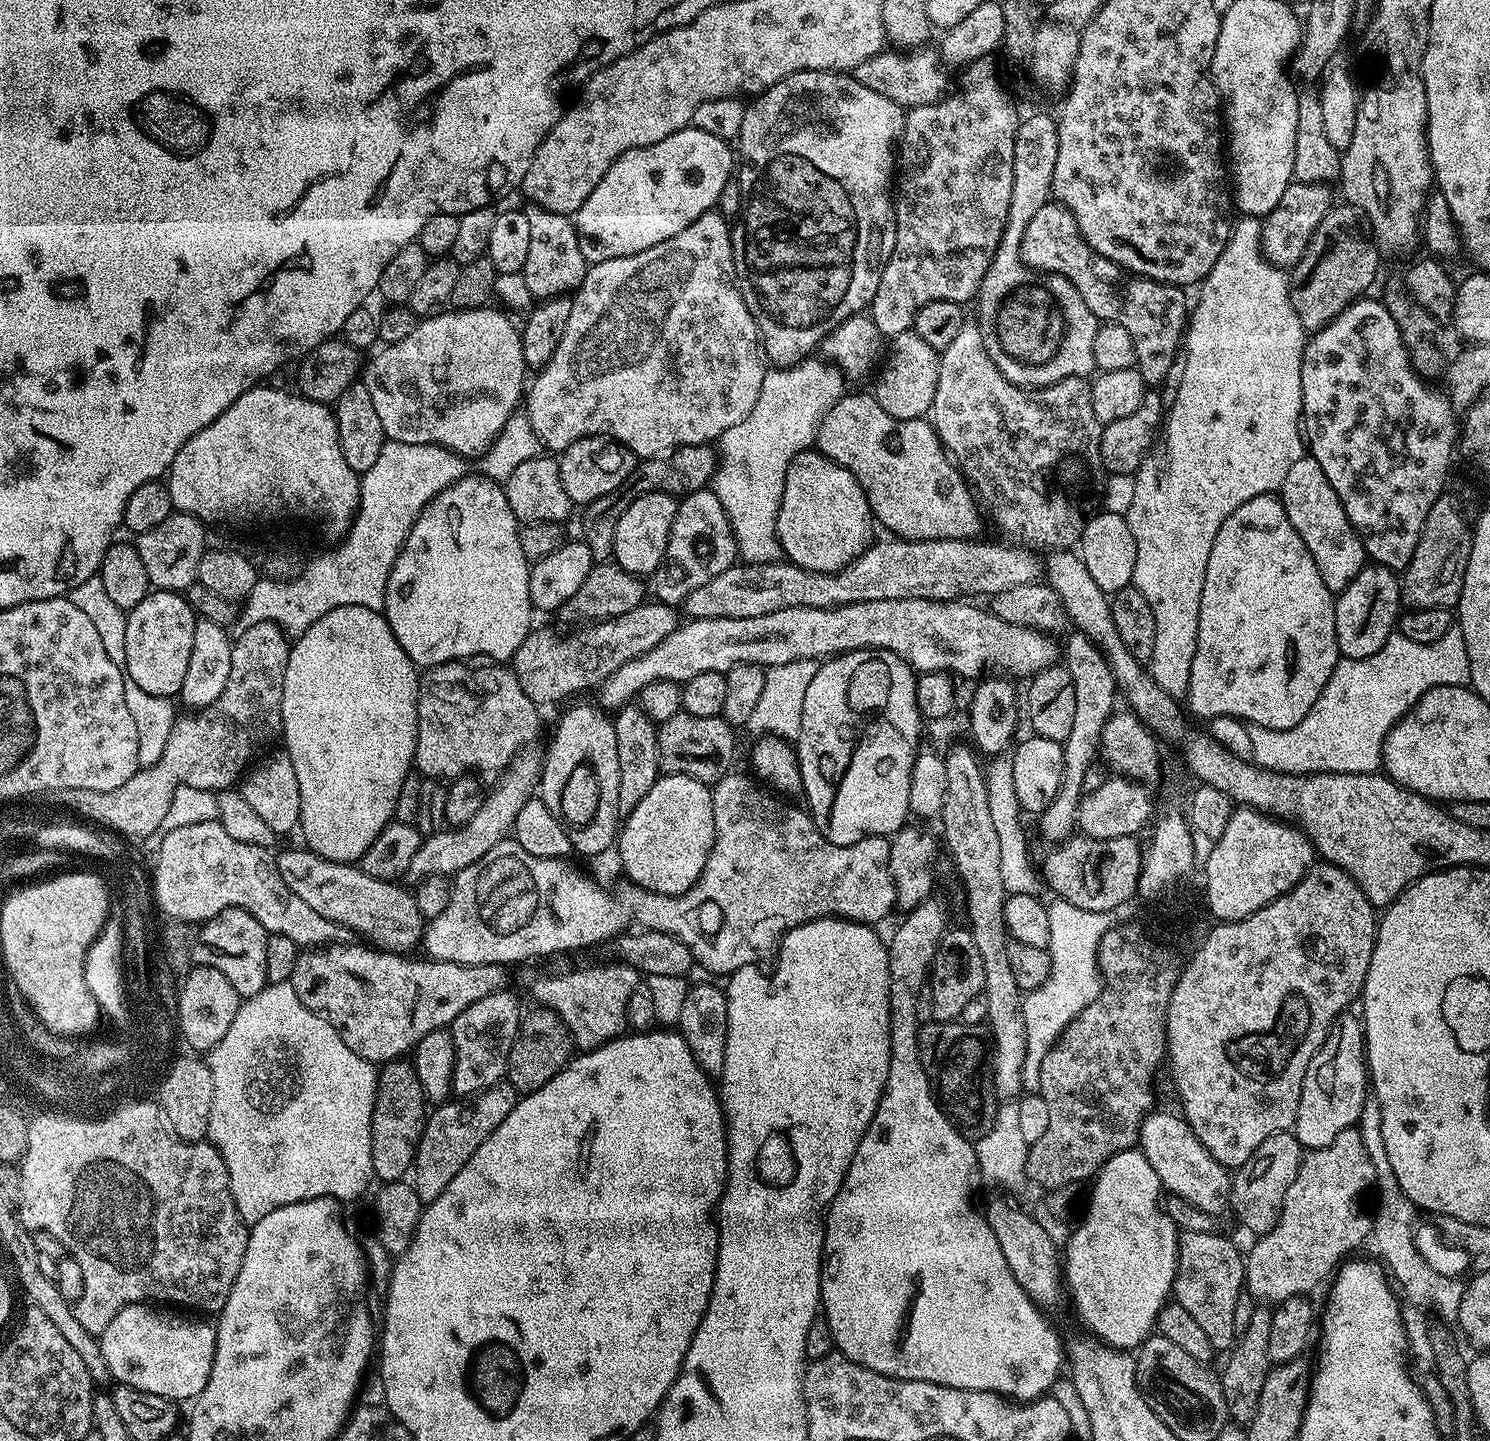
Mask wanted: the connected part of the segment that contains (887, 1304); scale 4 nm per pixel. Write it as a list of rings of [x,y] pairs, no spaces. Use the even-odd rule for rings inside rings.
[[[937,898],[923,900],[917,908],[911,908],[903,917],[904,921],[892,932],[892,940],[887,941],[888,961],[890,962],[890,1070],[886,1074],[886,1086],[882,1090],[882,1098],[878,1102],[878,1110],[874,1110],[874,1118],[864,1131],[862,1142],[858,1142],[858,1150],[850,1162],[850,1170],[846,1170],[846,1178],[826,1209],[823,1217],[824,1225],[824,1257],[820,1263],[820,1303],[822,1314],[830,1326],[832,1343],[841,1356],[850,1358],[870,1370],[895,1380],[921,1380],[934,1382],[938,1386],[950,1386],[964,1390],[964,1382],[968,1376],[974,1378],[990,1378],[997,1390],[1020,1392],[1020,1386],[1028,1386],[1030,1382],[1048,1382],[1057,1380],[1061,1375],[1061,1364],[1066,1358],[1066,1348],[1060,1345],[1060,1336],[1052,1329],[1045,1313],[1029,1298],[1026,1290],[1018,1286],[1014,1274],[1010,1274],[1010,1266],[1006,1266],[1006,1257],[1002,1255],[1002,1246],[998,1246],[998,1238],[994,1238],[994,1230],[990,1230],[987,1219],[976,1213],[972,1199],[976,1196],[976,1187],[982,1184],[978,1158],[973,1141],[964,1135],[957,1125],[948,1118],[948,1113],[940,1107],[932,1090],[932,1081],[920,1057],[920,995],[925,995],[930,984],[932,963],[936,957],[938,946],[944,933],[950,927],[948,908]]]

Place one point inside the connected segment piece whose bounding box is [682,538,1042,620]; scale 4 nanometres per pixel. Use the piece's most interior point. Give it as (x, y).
(929, 569)

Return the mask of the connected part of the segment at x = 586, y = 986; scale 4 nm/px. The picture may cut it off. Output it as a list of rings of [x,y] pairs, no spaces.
[[[592,964],[589,968],[576,968],[573,972],[552,972],[549,976],[540,976],[532,984],[532,996],[541,1008],[548,1008],[560,1015],[560,1021],[567,1026],[572,1035],[572,1043],[577,1049],[591,1050],[602,1046],[607,1040],[614,1040],[625,1031],[626,1002],[634,990],[641,987],[642,976],[628,964]]]

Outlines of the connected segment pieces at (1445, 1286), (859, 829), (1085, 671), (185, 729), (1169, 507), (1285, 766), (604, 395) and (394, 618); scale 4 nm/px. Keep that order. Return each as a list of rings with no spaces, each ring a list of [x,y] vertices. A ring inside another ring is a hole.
[[[1375,1098],[1364,1101],[1362,1114],[1360,1115],[1360,1137],[1366,1150],[1372,1159],[1372,1165],[1376,1171],[1376,1212],[1371,1213],[1372,1230],[1370,1233],[1371,1243],[1376,1243],[1376,1252],[1381,1256],[1383,1267],[1390,1273],[1391,1279],[1402,1289],[1403,1295],[1413,1300],[1420,1308],[1432,1307],[1441,1312],[1446,1319],[1455,1321],[1460,1315],[1460,1303],[1464,1293],[1464,1284],[1455,1284],[1448,1276],[1435,1272],[1428,1265],[1426,1257],[1420,1253],[1416,1245],[1416,1236],[1412,1233],[1412,1223],[1418,1215],[1417,1209],[1406,1198],[1406,1194],[1398,1186],[1398,1182],[1392,1173],[1390,1157],[1386,1154],[1386,1141],[1382,1138],[1382,1110]]]
[[[870,648],[842,652],[838,656],[825,659],[817,667],[814,678],[810,681],[810,687],[806,690],[806,702],[802,702],[802,726],[794,741],[794,747],[798,770],[802,774],[802,786],[804,787],[802,800],[805,800],[803,803],[806,805],[806,811],[812,817],[816,829],[830,842],[834,842],[838,846],[850,846],[861,838],[870,838],[871,836],[891,838],[909,823],[911,770],[915,764],[918,749],[921,747],[919,744],[922,717],[916,701],[917,679],[917,673],[904,657],[877,654]]]
[[[1073,631],[1071,635],[1064,646],[1062,644],[1062,656],[1070,670],[1070,678],[1074,678],[1074,723],[1070,738],[1063,742],[1062,786],[1058,786],[1054,802],[1050,802],[1050,806],[1046,806],[1046,810],[1038,816],[1040,832],[1049,842],[1063,841],[1077,831],[1080,803],[1086,795],[1086,770],[1090,770],[1090,766],[1097,763],[1103,727],[1117,707],[1116,696],[1118,700],[1116,679],[1100,645],[1095,644],[1085,632]]]
[[[270,622],[255,624],[243,629],[239,634],[241,636],[235,637],[230,654],[230,678],[226,678],[226,690],[222,690],[222,694],[210,706],[189,715],[192,716],[189,720],[177,719],[176,725],[170,730],[170,738],[166,738],[166,750],[162,750],[162,758],[158,758],[156,764],[141,767],[117,788],[107,788],[104,791],[98,788],[63,790],[59,793],[58,799],[66,807],[73,808],[78,815],[85,816],[86,819],[93,820],[104,828],[113,828],[114,831],[121,832],[121,837],[155,837],[162,820],[166,817],[166,812],[170,810],[171,798],[180,785],[198,787],[200,790],[215,794],[231,789],[241,779],[242,773],[249,767],[253,757],[257,755],[255,752],[259,748],[267,749],[269,747],[267,744],[275,736],[277,739],[283,733],[282,694],[290,647],[289,637],[285,636],[277,624]]]
[[[1240,216],[1233,223],[1232,232],[1228,235],[1226,246],[1222,250],[1222,254],[1218,258],[1218,262],[1214,262],[1214,266],[1210,270],[1210,274],[1199,285],[1200,297],[1196,300],[1196,305],[1193,303],[1190,308],[1190,321],[1186,326],[1186,333],[1182,339],[1182,359],[1184,361],[1184,369],[1182,370],[1182,386],[1179,387],[1177,398],[1172,404],[1167,405],[1166,419],[1162,424],[1162,444],[1164,440],[1164,469],[1156,476],[1156,468],[1152,462],[1145,462],[1140,465],[1138,471],[1134,474],[1134,498],[1131,499],[1130,508],[1126,515],[1130,532],[1134,536],[1134,546],[1138,546],[1138,558],[1134,561],[1134,578],[1132,584],[1140,591],[1142,598],[1146,598],[1146,602],[1150,602],[1150,610],[1154,610],[1154,654],[1150,661],[1150,671],[1154,682],[1158,682],[1158,686],[1162,686],[1162,690],[1166,690],[1166,694],[1177,698],[1184,698],[1188,695],[1188,687],[1190,686],[1190,666],[1194,662],[1194,650],[1198,646],[1198,610],[1202,606],[1202,582],[1206,582],[1206,562],[1210,562],[1210,546],[1214,546],[1214,538],[1218,534],[1218,530],[1222,526],[1222,522],[1226,522],[1226,518],[1230,518],[1230,514],[1234,514],[1234,510],[1238,510],[1238,506],[1242,506],[1242,502],[1250,502],[1250,498],[1258,498],[1259,496],[1267,496],[1269,494],[1279,493],[1282,482],[1286,482],[1286,473],[1290,471],[1290,466],[1294,466],[1294,462],[1298,462],[1298,458],[1302,458],[1306,454],[1306,441],[1302,435],[1302,421],[1300,419],[1300,411],[1302,410],[1302,354],[1306,343],[1306,330],[1302,326],[1302,322],[1298,322],[1298,314],[1294,310],[1294,306],[1290,302],[1290,276],[1285,269],[1274,266],[1269,260],[1264,257],[1264,251],[1260,248],[1260,230],[1262,224],[1257,217]]]
[[[1454,626],[1438,638],[1438,642],[1410,642],[1410,638],[1393,634],[1378,650],[1378,654],[1370,654],[1368,660],[1349,660],[1342,658],[1330,674],[1322,694],[1318,694],[1318,702],[1310,706],[1310,714],[1298,722],[1298,726],[1290,726],[1290,730],[1275,732],[1266,726],[1248,725],[1252,760],[1256,767],[1271,772],[1309,776],[1319,772],[1337,772],[1338,774],[1366,774],[1380,772],[1384,758],[1384,740],[1388,732],[1402,717],[1414,707],[1431,688],[1438,686],[1467,685],[1470,681],[1470,662],[1466,654],[1466,642],[1462,638],[1462,630]]]
[[[719,211],[702,214],[702,218],[690,222],[686,230],[674,234],[674,238],[666,238],[666,242],[658,242],[658,246],[650,246],[650,250],[642,250],[626,258],[610,258],[606,262],[591,265],[586,278],[571,297],[571,302],[570,322],[566,322],[566,334],[562,334],[562,342],[558,342],[554,358],[550,358],[545,368],[535,373],[536,381],[533,384],[531,381],[526,392],[528,421],[541,445],[549,453],[562,453],[574,442],[587,436],[606,436],[624,445],[640,460],[653,460],[655,456],[667,457],[677,448],[719,441],[720,436],[730,430],[730,426],[738,426],[738,422],[742,422],[742,418],[746,418],[746,414],[754,410],[758,402],[758,390],[762,390],[766,357],[762,351],[760,332],[742,298],[740,286],[736,283],[736,263],[732,257],[732,228]]]
[[[483,474],[464,475],[461,480],[454,482],[446,490],[442,490],[430,501],[422,510],[422,514],[414,522],[406,542],[401,546],[398,558],[390,570],[390,578],[386,582],[386,602],[384,603],[383,616],[388,620],[390,630],[394,630],[394,638],[398,638],[398,646],[406,650],[408,657],[417,669],[427,670],[434,666],[443,664],[454,664],[457,662],[471,661],[471,656],[489,656],[492,662],[508,662],[518,646],[528,637],[528,633],[533,631],[532,616],[534,609],[530,598],[530,574],[528,573],[530,561],[526,554],[522,554],[520,545],[521,525],[516,519],[514,510],[510,510],[510,502],[506,502],[506,494],[503,487],[497,481],[489,480]]]

